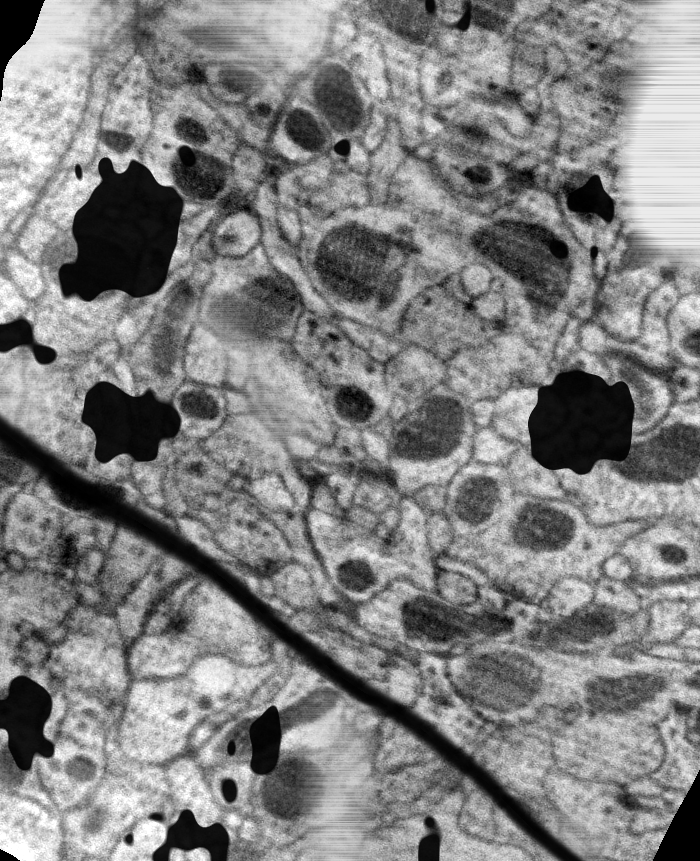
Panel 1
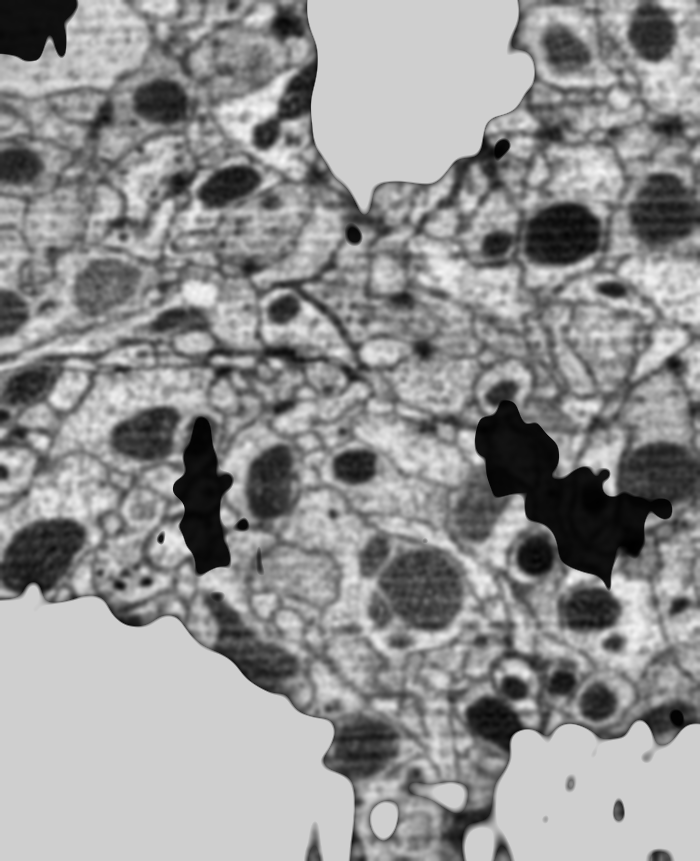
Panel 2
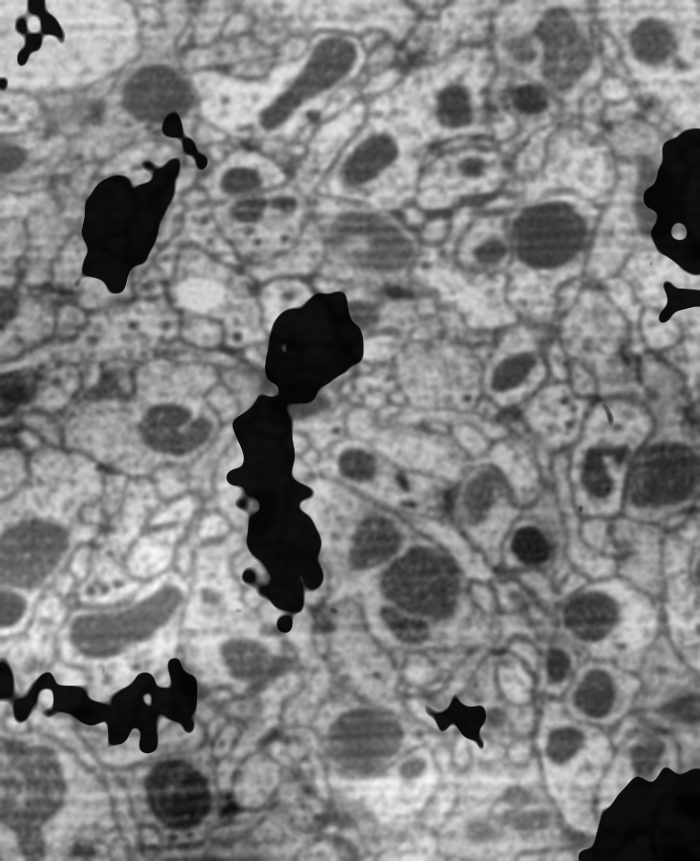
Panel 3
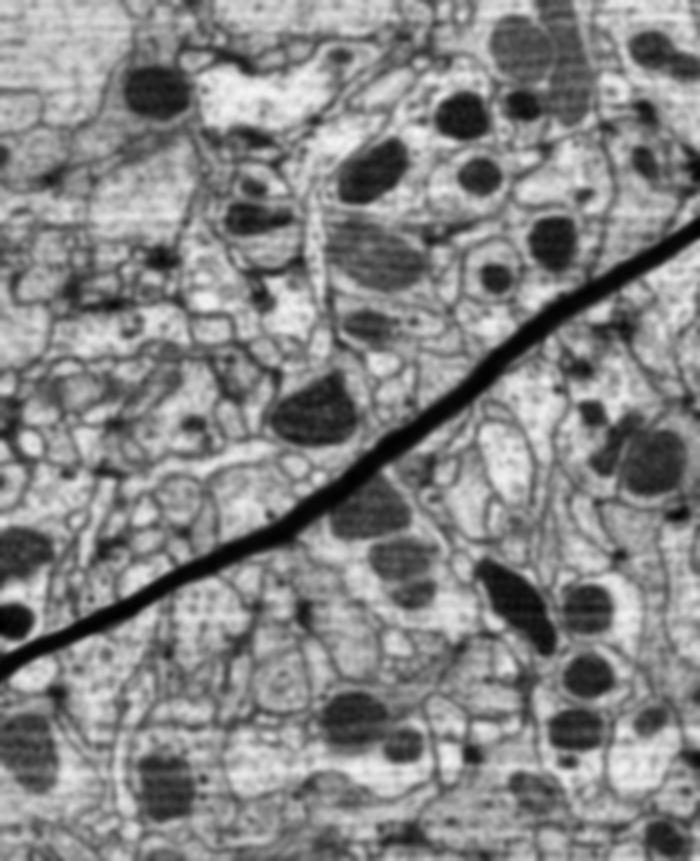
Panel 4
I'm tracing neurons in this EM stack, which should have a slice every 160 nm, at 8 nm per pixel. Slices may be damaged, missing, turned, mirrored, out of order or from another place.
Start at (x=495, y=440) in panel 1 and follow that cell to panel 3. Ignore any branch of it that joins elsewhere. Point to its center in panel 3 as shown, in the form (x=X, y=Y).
(x=187, y=507)

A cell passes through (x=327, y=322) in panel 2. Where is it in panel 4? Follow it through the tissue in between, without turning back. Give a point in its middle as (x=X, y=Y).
(x=294, y=313)

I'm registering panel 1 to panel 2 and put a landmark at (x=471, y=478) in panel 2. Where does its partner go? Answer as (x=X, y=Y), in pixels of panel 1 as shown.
(x=254, y=345)

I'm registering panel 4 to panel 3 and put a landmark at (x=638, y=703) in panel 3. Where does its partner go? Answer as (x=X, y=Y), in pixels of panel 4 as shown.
(x=633, y=696)

